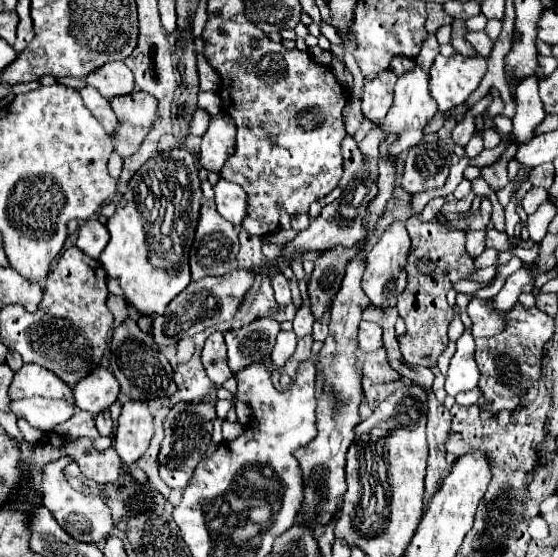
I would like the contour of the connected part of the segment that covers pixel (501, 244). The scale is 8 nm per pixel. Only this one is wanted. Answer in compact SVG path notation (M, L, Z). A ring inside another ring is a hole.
M485 229L485 233L487 233L485 235L485 247L495 247L499 251L505 251L505 249L513 247L513 245L509 245L505 233L499 233L497 229Z

